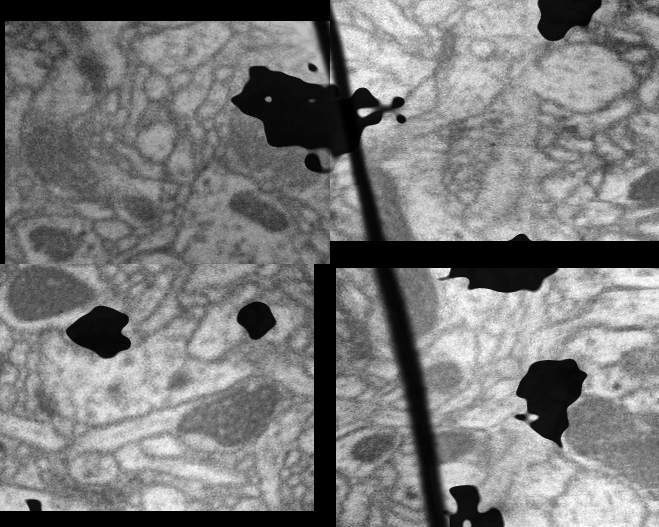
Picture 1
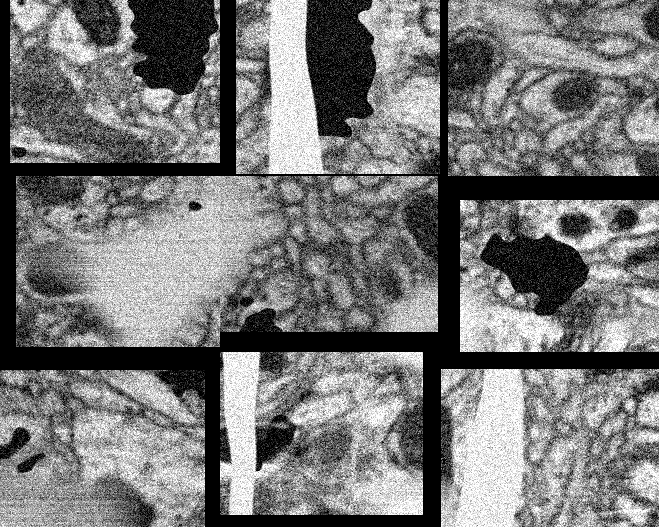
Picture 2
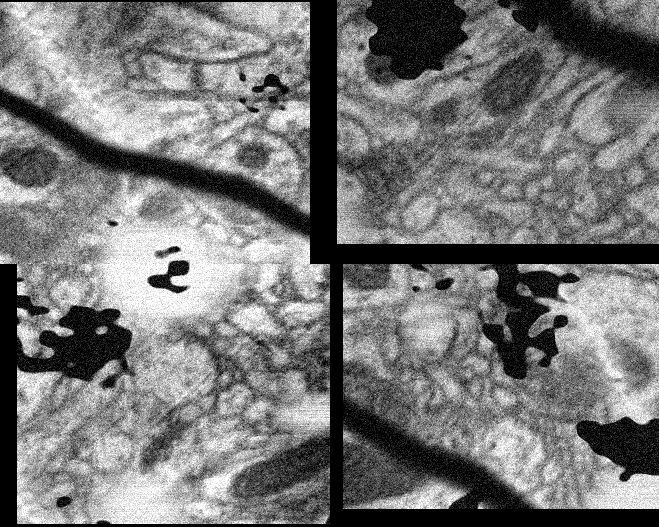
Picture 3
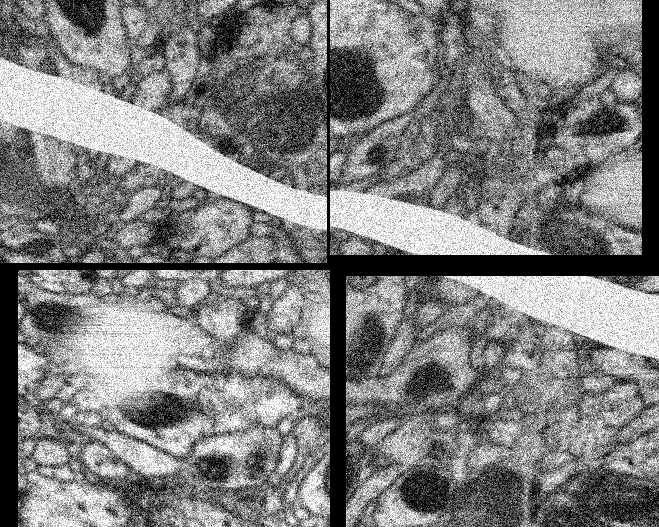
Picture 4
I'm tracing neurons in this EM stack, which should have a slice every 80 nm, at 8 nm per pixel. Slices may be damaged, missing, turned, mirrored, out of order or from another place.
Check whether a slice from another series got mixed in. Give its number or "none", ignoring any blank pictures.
none

